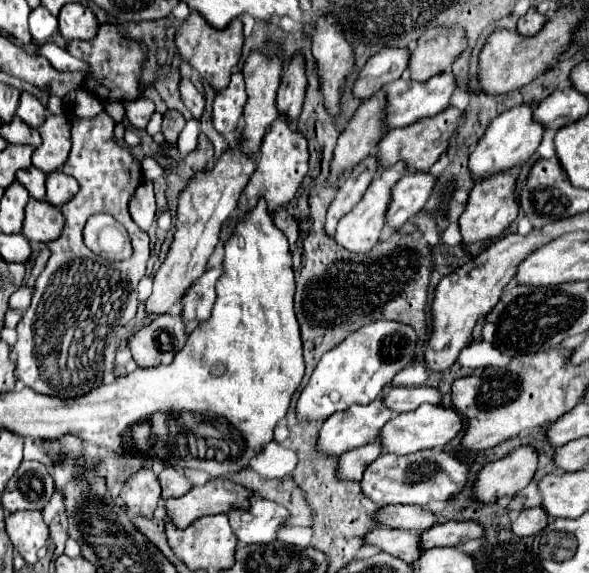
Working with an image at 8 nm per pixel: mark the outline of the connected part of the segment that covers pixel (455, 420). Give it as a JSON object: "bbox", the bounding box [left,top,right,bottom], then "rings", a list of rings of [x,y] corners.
{"bbox":[377,404,461,456],"rings":[[[421,404],[417,410],[413,412],[405,412],[405,414],[397,414],[393,416],[383,428],[381,434],[377,436],[381,446],[389,452],[389,454],[397,454],[397,456],[405,456],[405,454],[415,454],[419,450],[427,450],[427,448],[435,448],[435,446],[445,446],[451,438],[457,436],[457,432],[461,430],[461,416],[449,408],[441,408],[441,406],[433,406],[433,404]]]}

